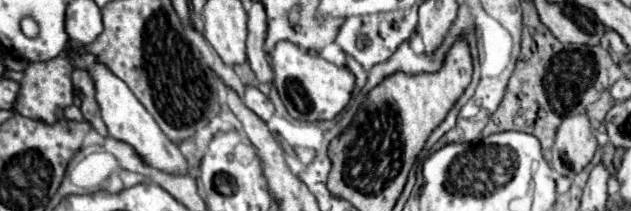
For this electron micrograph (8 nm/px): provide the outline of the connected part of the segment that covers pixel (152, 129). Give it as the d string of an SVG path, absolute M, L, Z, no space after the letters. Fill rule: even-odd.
M80 49L80 55L76 55L76 57L72 59L72 65L86 69L86 71L90 73L90 77L94 79L96 99L98 99L98 105L100 105L100 111L102 111L102 119L104 119L104 123L106 123L106 127L108 127L110 137L128 143L128 145L136 151L136 155L142 159L142 163L148 165L148 167L152 167L152 169L158 169L158 171L162 171L162 173L170 173L170 175L188 175L188 161L186 161L186 157L184 157L184 155L180 153L180 149L162 133L162 129L158 127L158 123L154 121L154 117L140 105L140 101L134 97L134 93L128 89L128 85L126 85L124 81L120 81L116 75L112 75L104 65L96 63L96 59L94 59L92 55L82 53L82 49Z

